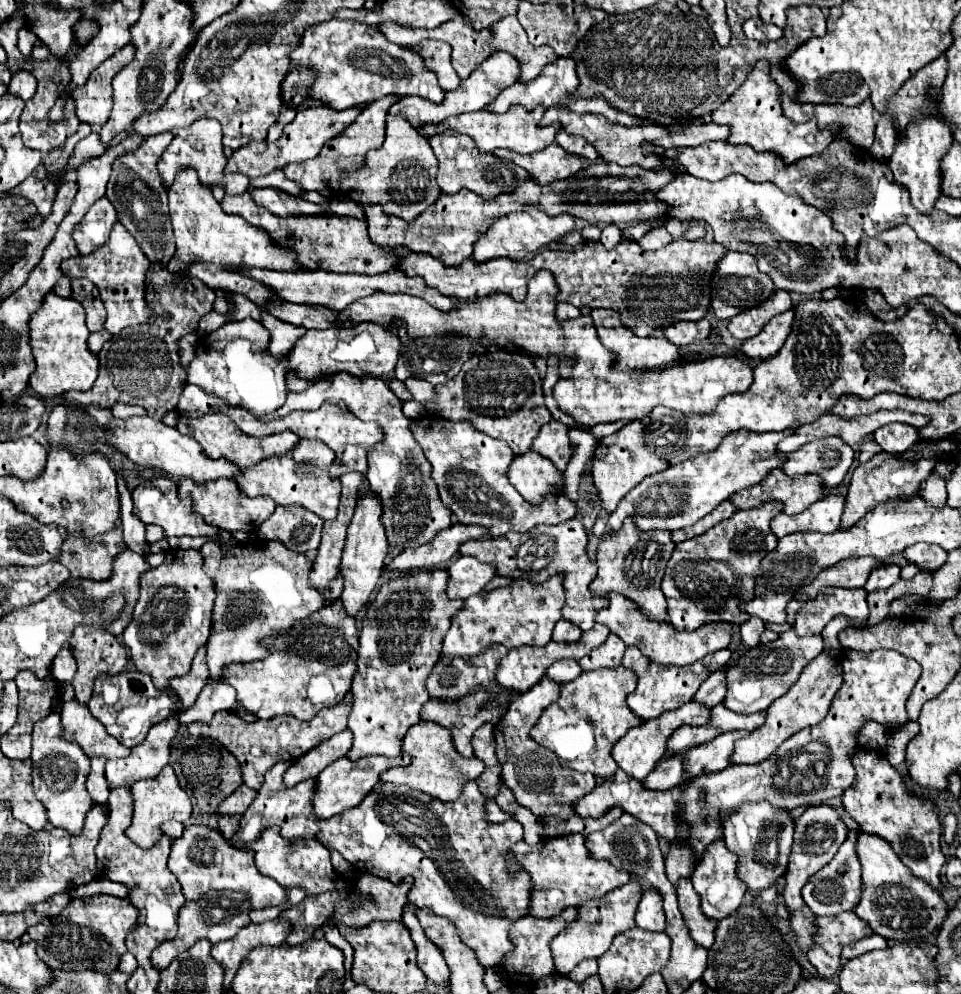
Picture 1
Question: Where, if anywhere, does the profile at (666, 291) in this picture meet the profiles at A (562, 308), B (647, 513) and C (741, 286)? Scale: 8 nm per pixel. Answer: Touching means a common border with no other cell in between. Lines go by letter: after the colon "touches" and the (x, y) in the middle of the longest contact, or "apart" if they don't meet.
A: touches (570, 303)
B: apart
C: touches (712, 278)

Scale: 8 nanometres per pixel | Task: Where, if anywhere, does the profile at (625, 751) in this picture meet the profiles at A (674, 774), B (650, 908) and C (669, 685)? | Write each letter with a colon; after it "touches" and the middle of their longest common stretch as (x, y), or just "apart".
A: touches (653, 767)
B: apart
C: touches (668, 710)

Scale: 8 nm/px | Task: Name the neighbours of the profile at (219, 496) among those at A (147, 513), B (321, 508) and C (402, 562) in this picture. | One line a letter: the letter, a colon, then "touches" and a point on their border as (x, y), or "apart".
A: touches (193, 509)
B: touches (253, 497)
C: apart

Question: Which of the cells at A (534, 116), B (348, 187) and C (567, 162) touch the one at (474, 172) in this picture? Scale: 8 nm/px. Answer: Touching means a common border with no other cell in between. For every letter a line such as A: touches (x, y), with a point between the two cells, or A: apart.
A: touches (475, 144)
B: touches (437, 162)
C: touches (514, 163)

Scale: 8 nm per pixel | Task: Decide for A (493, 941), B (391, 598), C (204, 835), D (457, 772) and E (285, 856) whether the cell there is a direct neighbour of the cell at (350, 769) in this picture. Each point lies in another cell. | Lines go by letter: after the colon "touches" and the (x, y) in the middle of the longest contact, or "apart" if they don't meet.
A: touches (340, 812)
B: touches (374, 754)
C: apart
D: touches (397, 766)
E: apart

